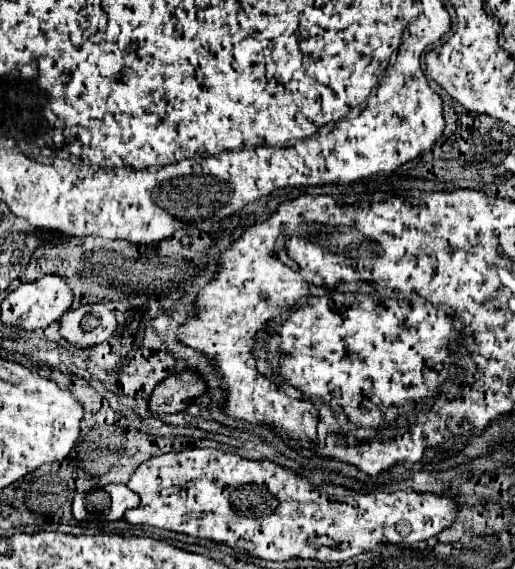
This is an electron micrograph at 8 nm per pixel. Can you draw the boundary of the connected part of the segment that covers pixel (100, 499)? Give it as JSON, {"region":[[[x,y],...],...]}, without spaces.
{"region":[[[107,484],[105,488],[75,494],[73,498],[73,516],[77,520],[85,520],[89,516],[97,516],[99,520],[121,520],[125,510],[137,508],[139,498],[125,484]]]}

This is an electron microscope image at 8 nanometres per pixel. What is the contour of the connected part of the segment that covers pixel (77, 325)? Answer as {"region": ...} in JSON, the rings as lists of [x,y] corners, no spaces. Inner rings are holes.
{"region":[[[103,302],[73,308],[59,322],[61,334],[83,348],[105,342],[117,330],[117,318]]]}

